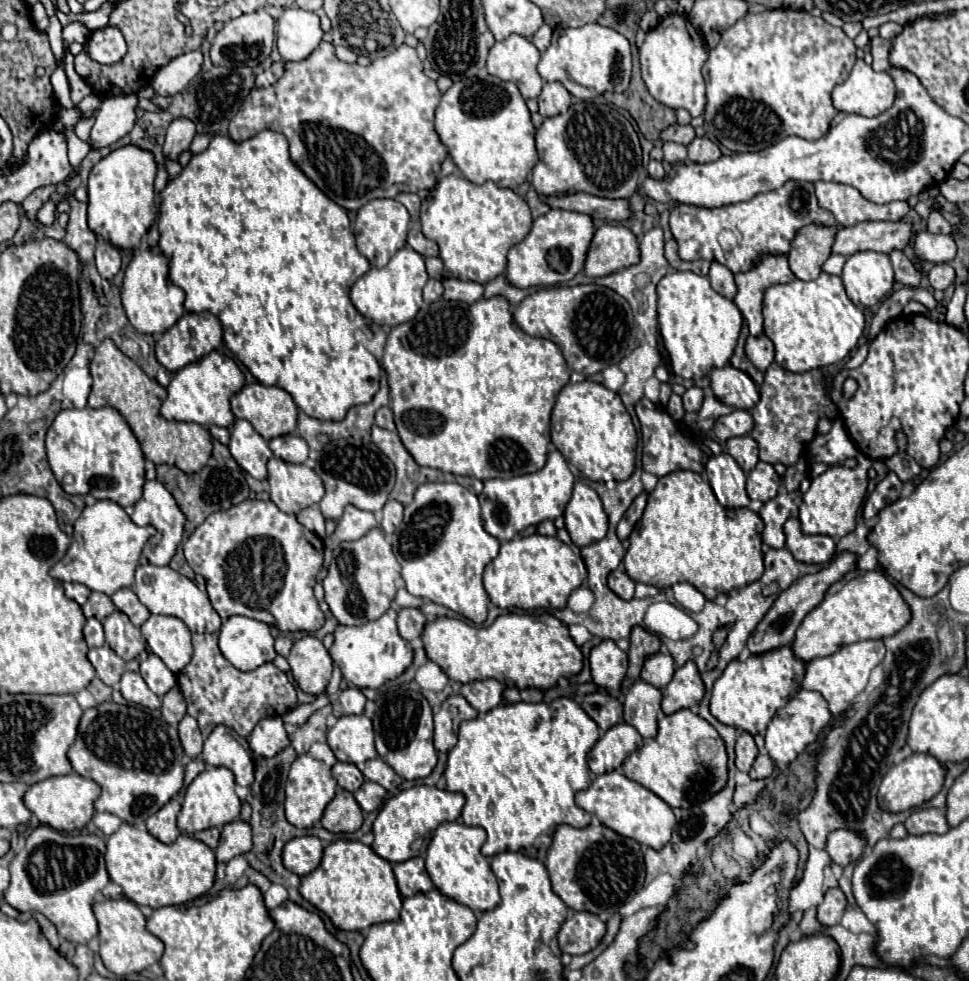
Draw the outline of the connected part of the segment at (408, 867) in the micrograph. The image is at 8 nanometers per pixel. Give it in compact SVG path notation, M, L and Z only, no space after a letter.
M421 856L399 862L393 866L393 870L395 870L397 886L403 898L415 896L419 892L427 892L433 888L433 882L425 870L425 860Z

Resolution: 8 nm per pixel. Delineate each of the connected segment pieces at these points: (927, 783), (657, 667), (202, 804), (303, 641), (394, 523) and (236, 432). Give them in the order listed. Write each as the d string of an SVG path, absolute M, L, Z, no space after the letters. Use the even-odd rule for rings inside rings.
M911 754L909 758L905 758L897 766L893 766L883 776L881 786L879 786L879 794L877 794L879 806L885 812L905 812L905 810L911 810L915 806L921 806L941 790L943 778L945 778L945 768L933 756L929 756L929 754Z
M651 654L645 658L643 662L643 670L641 670L641 680L647 684L653 684L655 688L665 688L675 672L675 662L671 654Z
M209 768L201 772L187 788L183 808L177 816L177 826L181 832L195 834L213 826L225 826L239 818L241 800L235 794L235 776L229 768Z
M303 636L293 642L287 662L291 666L295 682L303 692L317 696L331 680L333 660L323 642L315 636Z
M389 498L387 504L383 506L383 518L381 518L381 528L385 532L393 532L399 526L399 520L403 520L403 504Z
M237 420L231 428L231 442L229 442L231 456L235 462L249 472L257 480L267 478L267 460L273 456L267 440L253 430L247 420Z

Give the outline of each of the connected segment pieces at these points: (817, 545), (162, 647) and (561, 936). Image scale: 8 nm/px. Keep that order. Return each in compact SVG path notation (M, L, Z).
M797 518L787 520L785 546L791 550L795 560L807 564L827 564L835 556L835 542L831 536L809 536L801 530L801 522Z
M149 616L141 626L141 634L147 640L153 654L157 654L171 672L181 672L193 656L191 632L175 616Z
M575 912L559 928L557 940L561 952L575 956L595 948L603 938L603 934L605 934L605 922L601 922L595 914Z

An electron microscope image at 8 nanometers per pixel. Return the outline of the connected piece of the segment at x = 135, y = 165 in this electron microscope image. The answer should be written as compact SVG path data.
M127 144L105 158L101 158L89 174L89 208L87 218L91 230L105 240L111 240L117 248L137 248L143 234L155 224L155 188L153 180L157 176L157 162L149 150Z

